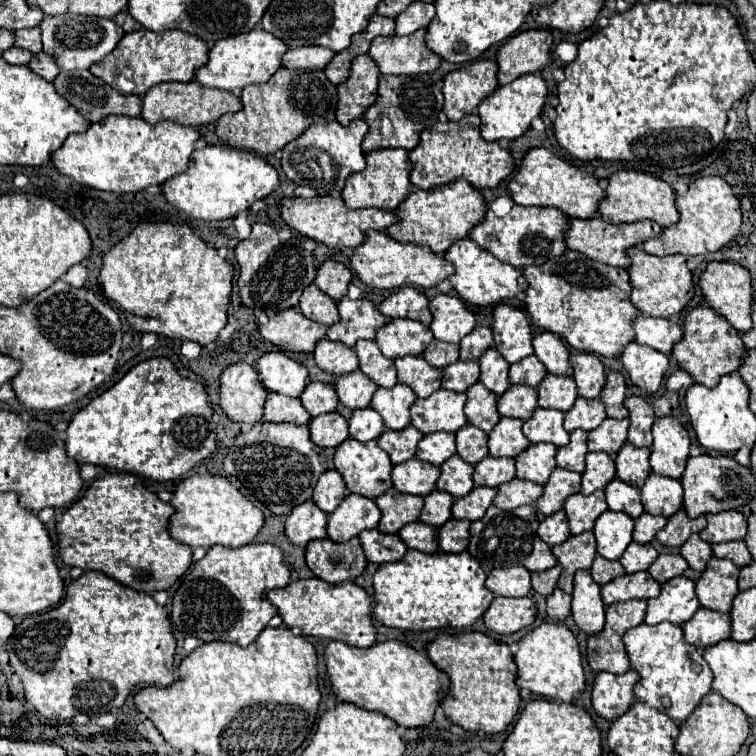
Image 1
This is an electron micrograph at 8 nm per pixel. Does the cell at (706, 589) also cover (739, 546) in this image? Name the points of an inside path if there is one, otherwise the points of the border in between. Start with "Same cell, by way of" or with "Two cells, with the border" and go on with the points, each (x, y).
Two cells, with the border (713, 556), (723, 559), (729, 559), (729, 561), (732, 561), (736, 566), (739, 566), (740, 568)

